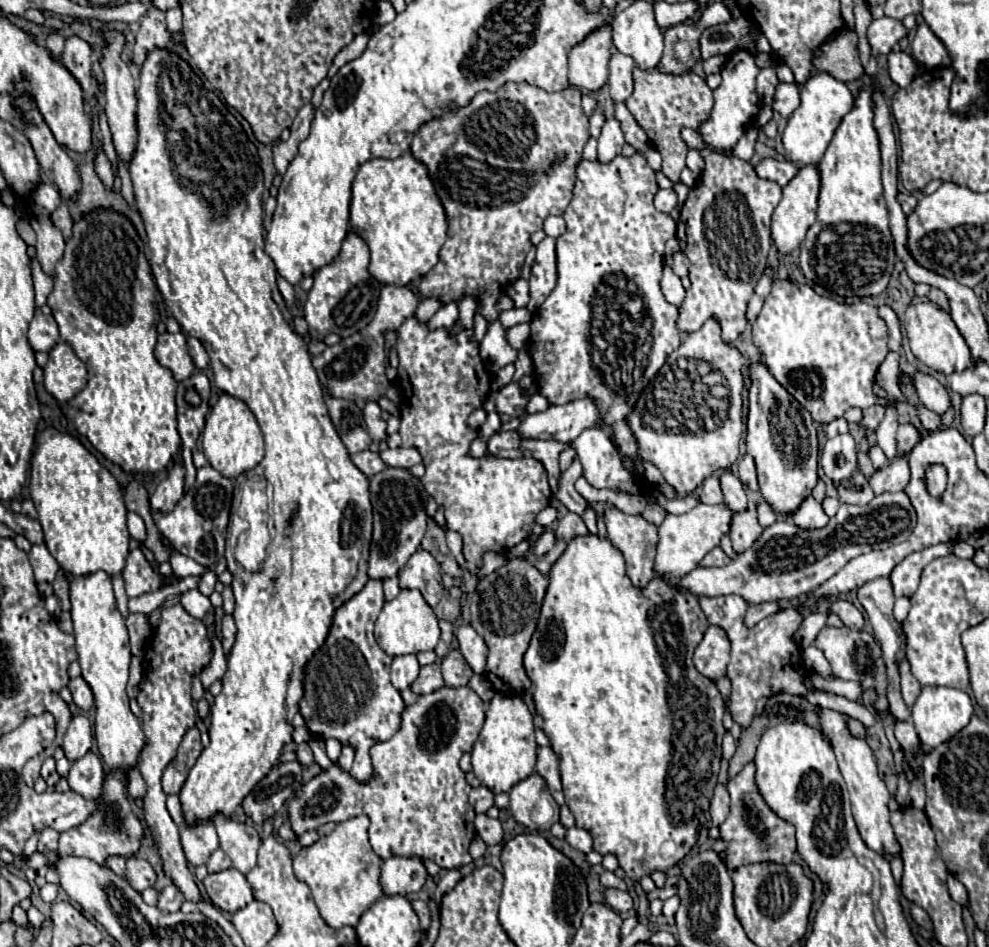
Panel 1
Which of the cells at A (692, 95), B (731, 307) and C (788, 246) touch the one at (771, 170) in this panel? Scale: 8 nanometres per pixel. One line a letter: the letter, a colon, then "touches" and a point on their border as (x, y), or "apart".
A: apart
B: touches (765, 178)
C: touches (793, 178)

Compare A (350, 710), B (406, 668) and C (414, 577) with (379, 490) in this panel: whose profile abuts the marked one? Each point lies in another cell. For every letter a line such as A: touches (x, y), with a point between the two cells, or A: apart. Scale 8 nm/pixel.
A: touches (375, 579)
B: apart
C: touches (407, 561)

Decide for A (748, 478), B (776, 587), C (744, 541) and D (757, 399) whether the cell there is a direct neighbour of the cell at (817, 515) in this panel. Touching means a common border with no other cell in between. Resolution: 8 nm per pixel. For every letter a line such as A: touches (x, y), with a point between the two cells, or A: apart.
A: apart
B: touches (808, 529)
C: apart
D: touches (800, 505)

